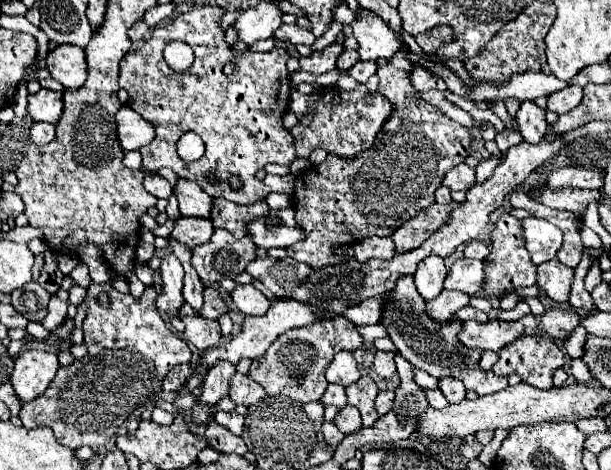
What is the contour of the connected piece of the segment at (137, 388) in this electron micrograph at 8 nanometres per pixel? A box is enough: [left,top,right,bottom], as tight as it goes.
[20,283,190,449]

